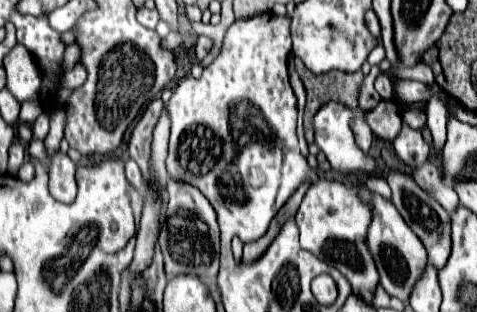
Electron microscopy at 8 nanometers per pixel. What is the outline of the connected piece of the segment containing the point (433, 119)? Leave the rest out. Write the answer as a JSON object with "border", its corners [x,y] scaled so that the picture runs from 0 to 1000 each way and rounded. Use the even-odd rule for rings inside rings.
{"border":[[[904,308],[895,340],[891,340],[891,365],[895,365],[895,404],[908,429],[908,462],[912,474],[920,474],[920,494],[916,494],[916,519],[912,526],[925,526],[925,474],[933,462],[933,404],[937,404],[937,346],[933,346],[933,327],[925,321],[925,308]]]}

